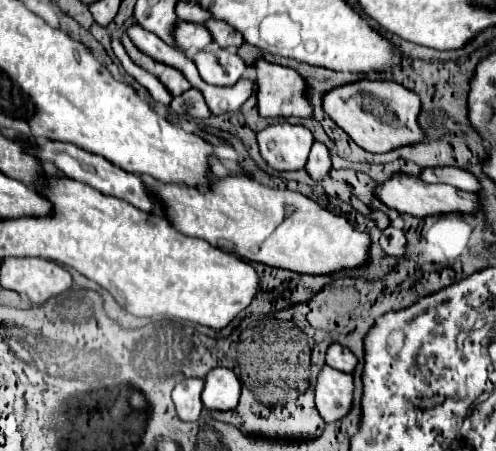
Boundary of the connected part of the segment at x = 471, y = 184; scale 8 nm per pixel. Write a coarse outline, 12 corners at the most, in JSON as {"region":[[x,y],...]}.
{"region":[[422,168],[420,180],[480,190],[478,180],[460,168]]}

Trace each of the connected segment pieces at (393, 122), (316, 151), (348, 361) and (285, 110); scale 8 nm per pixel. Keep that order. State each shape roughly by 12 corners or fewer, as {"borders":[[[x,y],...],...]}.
{"borders":[[[394,80],[322,94],[322,110],[378,154],[422,140],[420,98]],[[314,142],[304,170],[322,182],[330,170],[326,146]],[[330,344],[326,364],[352,372],[358,360],[348,348]],[[254,62],[258,114],[310,118],[292,68]]]}

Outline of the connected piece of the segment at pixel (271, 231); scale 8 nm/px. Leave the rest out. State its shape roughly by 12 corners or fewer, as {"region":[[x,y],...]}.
{"region":[[230,174],[156,186],[182,234],[330,274],[370,238],[300,192]]}

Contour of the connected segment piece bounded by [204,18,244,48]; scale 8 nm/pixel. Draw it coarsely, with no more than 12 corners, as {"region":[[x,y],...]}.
{"region":[[204,22],[220,48],[238,48],[242,34],[226,22]]}

